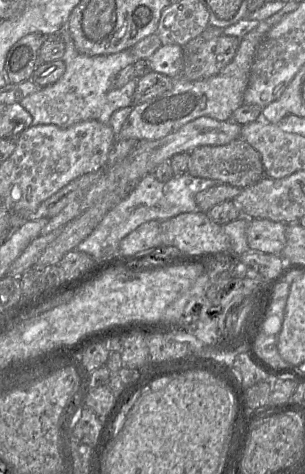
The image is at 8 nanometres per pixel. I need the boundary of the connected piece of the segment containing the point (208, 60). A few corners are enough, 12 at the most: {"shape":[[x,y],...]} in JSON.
{"shape":[[202,35],[185,44],[181,77],[220,73],[240,39]]}

